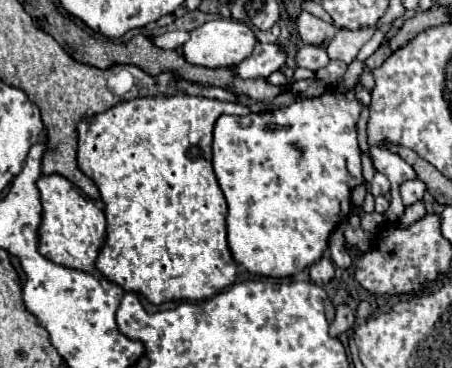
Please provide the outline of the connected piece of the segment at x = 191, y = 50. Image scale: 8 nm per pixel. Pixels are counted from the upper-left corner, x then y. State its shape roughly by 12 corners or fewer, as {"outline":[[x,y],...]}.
{"outline":[[215,19],[189,33],[189,63],[231,67],[253,53],[245,23]]}

